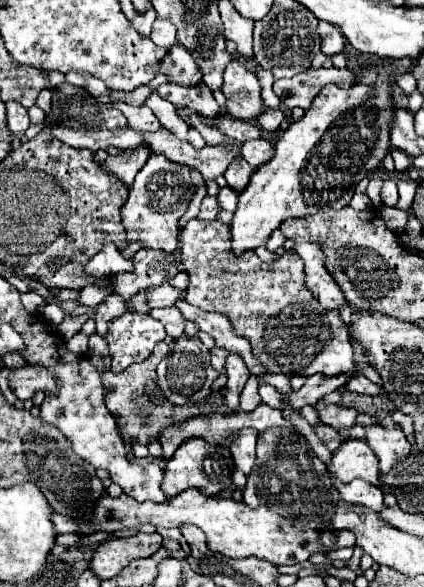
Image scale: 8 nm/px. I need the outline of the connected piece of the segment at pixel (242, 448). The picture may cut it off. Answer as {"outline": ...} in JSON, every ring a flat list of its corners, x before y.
{"outline":[[242,429,242,433,230,441,230,453,242,473,252,471,252,463,256,459,256,437,258,433,254,433,254,429]]}

